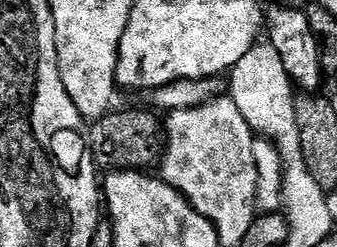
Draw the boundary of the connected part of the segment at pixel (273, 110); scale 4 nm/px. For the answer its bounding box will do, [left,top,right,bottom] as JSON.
[229,42,299,157]

